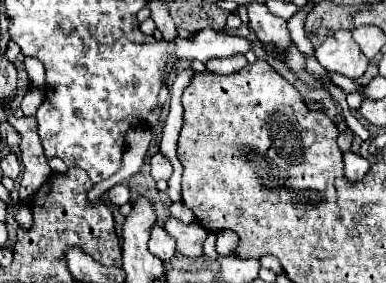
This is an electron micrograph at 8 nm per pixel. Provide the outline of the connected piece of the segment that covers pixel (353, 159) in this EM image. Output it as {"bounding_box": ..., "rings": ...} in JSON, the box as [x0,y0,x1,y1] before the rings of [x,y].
{"bounding_box":[345,153,369,181],"rings":[[[345,153],[345,175],[351,179],[351,181],[359,181],[365,177],[365,173],[369,171],[369,161],[355,155],[355,153]]]}

